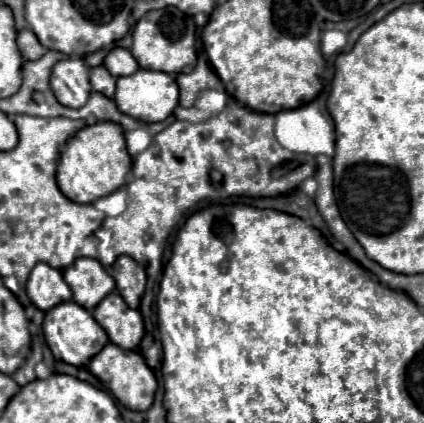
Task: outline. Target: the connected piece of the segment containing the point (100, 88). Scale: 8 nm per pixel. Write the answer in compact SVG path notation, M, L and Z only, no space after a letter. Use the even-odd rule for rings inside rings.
M96 66L90 72L90 84L96 92L114 98L114 90L116 90L116 78L110 76L110 72L104 66Z

